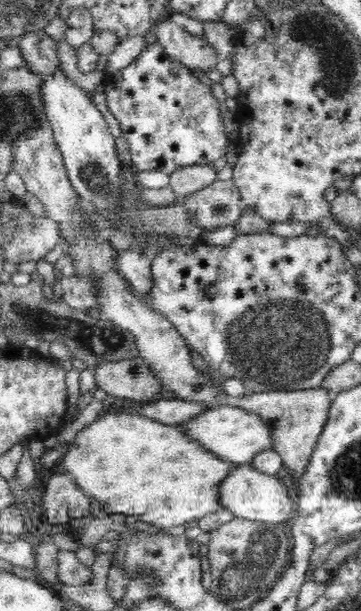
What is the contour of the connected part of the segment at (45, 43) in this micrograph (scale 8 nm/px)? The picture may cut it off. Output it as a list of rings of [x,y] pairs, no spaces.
[[[44,29],[21,35],[16,45],[24,61],[23,68],[34,74],[52,74],[59,68],[56,43]]]

